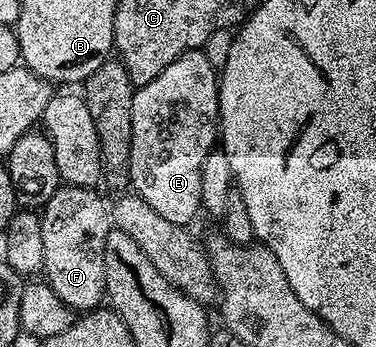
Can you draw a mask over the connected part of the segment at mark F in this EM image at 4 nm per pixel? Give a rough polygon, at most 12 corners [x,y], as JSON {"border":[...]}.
{"border":[[62,186],[39,213],[43,275],[73,310],[101,307],[99,191]]}

